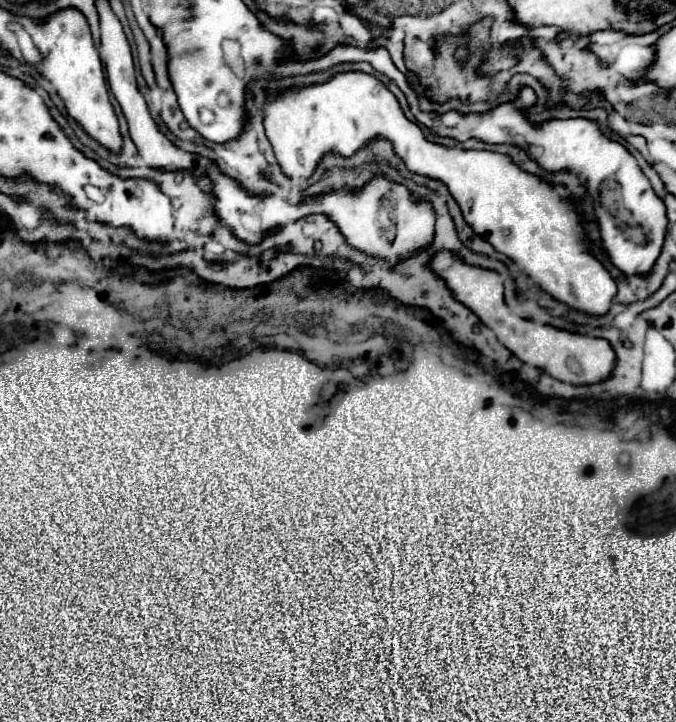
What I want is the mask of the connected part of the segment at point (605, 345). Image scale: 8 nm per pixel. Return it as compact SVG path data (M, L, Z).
M448 251L438 253L432 259L430 267L440 277L446 279L456 299L462 301L466 307L470 307L482 319L482 323L488 325L496 333L498 341L504 347L508 347L520 361L534 365L538 369L544 369L550 377L570 383L570 385L594 385L596 381L604 381L604 377L612 375L612 369L616 367L616 353L606 339L582 337L582 335L568 333L550 325L526 321L514 315L504 303L504 287L498 273L466 265L462 263L462 259L458 259L456 255Z

